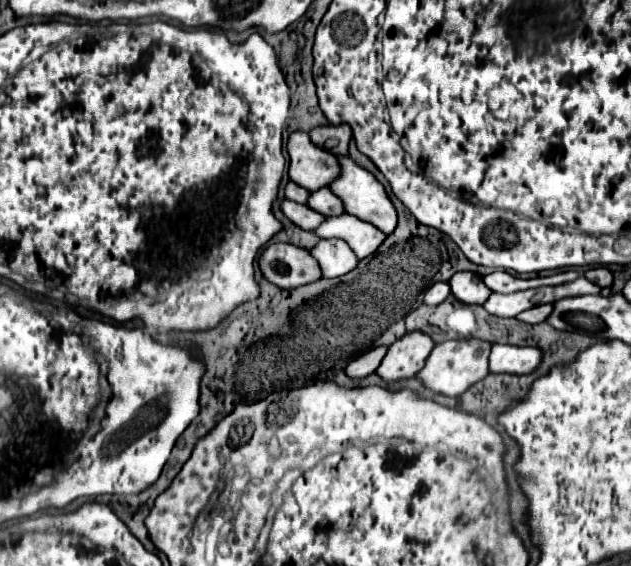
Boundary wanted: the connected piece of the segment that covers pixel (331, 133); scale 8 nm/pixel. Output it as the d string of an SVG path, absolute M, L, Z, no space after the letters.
M349 124L315 126L315 128L311 128L309 136L317 146L339 156L339 154L347 154L347 146L351 140L351 128L349 128Z

